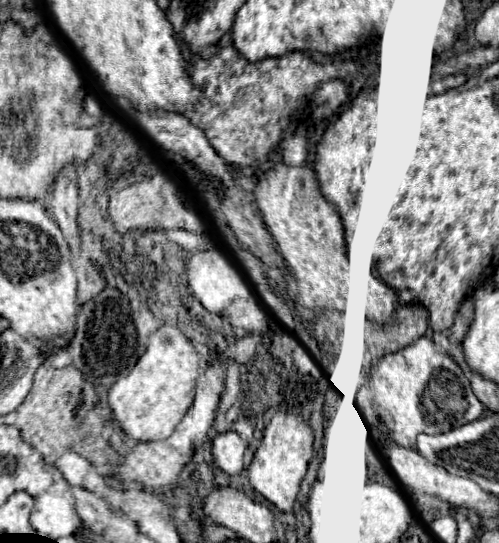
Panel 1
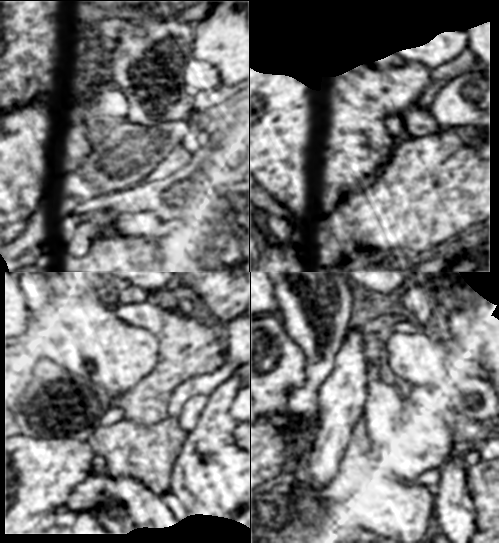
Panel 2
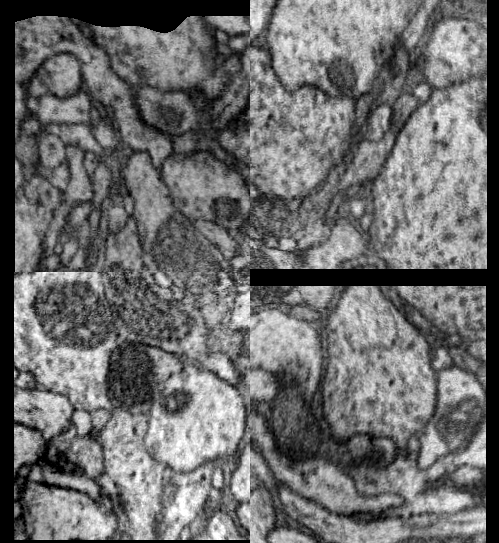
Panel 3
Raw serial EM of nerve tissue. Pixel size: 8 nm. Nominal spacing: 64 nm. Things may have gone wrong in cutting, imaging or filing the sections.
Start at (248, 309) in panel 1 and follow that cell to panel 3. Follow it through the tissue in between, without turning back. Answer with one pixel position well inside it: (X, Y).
(252, 385)

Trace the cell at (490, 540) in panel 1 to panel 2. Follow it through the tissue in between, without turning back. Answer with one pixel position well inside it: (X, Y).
(418, 299)

